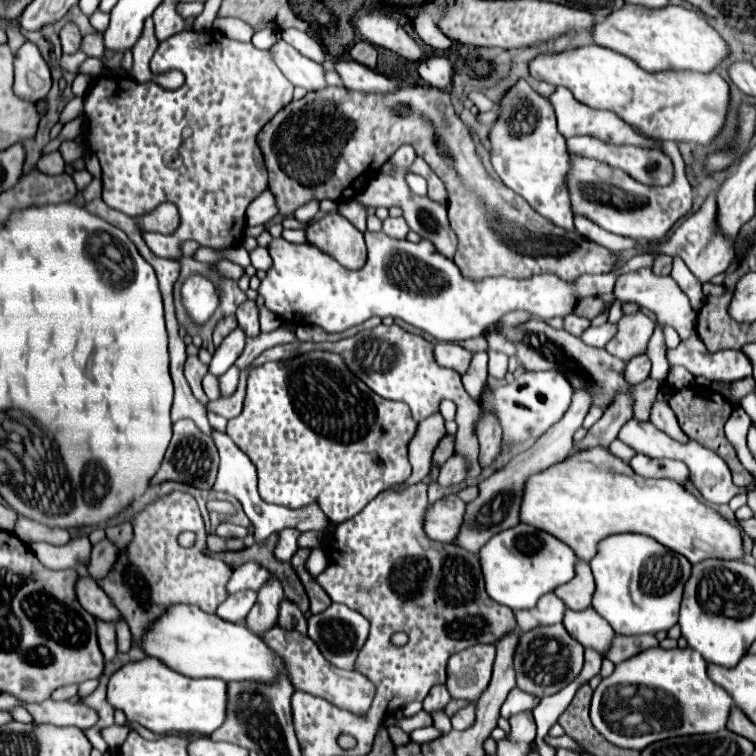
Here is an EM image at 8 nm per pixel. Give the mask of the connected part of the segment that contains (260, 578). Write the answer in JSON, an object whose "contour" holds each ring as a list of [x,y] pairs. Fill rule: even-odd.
{"contour":[[[246,562],[234,570],[234,574],[228,582],[228,592],[234,594],[244,588],[256,592],[268,578],[270,578],[270,572],[266,568],[262,568],[258,562]]]}

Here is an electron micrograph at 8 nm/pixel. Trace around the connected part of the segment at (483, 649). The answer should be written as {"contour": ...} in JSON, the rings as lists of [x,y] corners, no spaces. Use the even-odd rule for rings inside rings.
{"contour":[[[476,644],[448,660],[448,692],[452,698],[478,700],[488,688],[494,664],[494,644]]]}

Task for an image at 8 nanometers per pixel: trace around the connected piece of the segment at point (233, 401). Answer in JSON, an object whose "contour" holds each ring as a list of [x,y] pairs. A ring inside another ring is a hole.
{"contour":[[[250,368],[240,372],[240,384],[238,384],[238,390],[230,396],[230,398],[220,398],[220,400],[214,400],[214,402],[208,402],[206,404],[206,410],[208,412],[214,412],[218,416],[224,416],[226,420],[230,418],[236,418],[242,410],[242,402],[244,402],[244,392],[246,392],[246,376],[248,376]]]}

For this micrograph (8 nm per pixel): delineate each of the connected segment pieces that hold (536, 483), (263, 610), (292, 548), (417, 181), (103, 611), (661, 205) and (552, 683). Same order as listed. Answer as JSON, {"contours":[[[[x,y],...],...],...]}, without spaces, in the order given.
{"contours":[[[[590,448],[586,452],[578,452],[572,458],[550,466],[546,472],[530,476],[524,490],[520,518],[524,524],[534,524],[534,528],[546,530],[558,540],[566,542],[584,562],[590,562],[596,556],[598,544],[604,538],[622,532],[646,534],[662,546],[686,556],[690,564],[698,564],[708,558],[744,560],[742,530],[736,524],[728,522],[716,508],[696,500],[696,496],[690,494],[682,484],[674,480],[642,478],[628,464],[624,464],[620,458],[612,456],[604,448]]],[[[276,576],[270,578],[270,584],[264,584],[258,590],[258,600],[252,606],[250,614],[246,616],[246,626],[262,636],[264,630],[268,630],[270,626],[274,626],[278,622],[278,606],[282,600],[284,592],[282,592],[282,584]]],[[[286,528],[286,530],[282,530],[280,532],[280,548],[282,548],[282,560],[288,556],[288,560],[290,560],[290,556],[298,550],[298,546],[296,546],[296,540],[298,540],[298,536],[300,536],[300,532],[298,530],[294,530],[294,528]]],[[[408,174],[406,176],[406,184],[408,188],[418,194],[418,196],[424,196],[426,194],[426,180],[422,176],[416,176],[416,174]]],[[[78,578],[76,596],[82,608],[86,608],[98,620],[104,620],[110,624],[118,624],[122,620],[118,608],[114,608],[112,600],[106,596],[106,592],[102,592],[102,588],[94,582],[94,578]]],[[[674,148],[674,152],[668,152],[668,156],[674,162],[674,182],[668,186],[646,186],[626,172],[604,166],[598,160],[570,156],[572,158],[572,170],[566,178],[570,188],[570,200],[574,214],[584,214],[590,220],[594,220],[598,226],[612,234],[628,236],[634,240],[648,240],[658,242],[666,236],[666,232],[692,210],[694,202],[694,190],[684,174],[684,160]]],[[[562,624],[534,628],[534,632],[522,632],[520,644],[514,656],[518,688],[534,696],[550,696],[568,686],[582,670],[584,648],[566,632]]]]}

